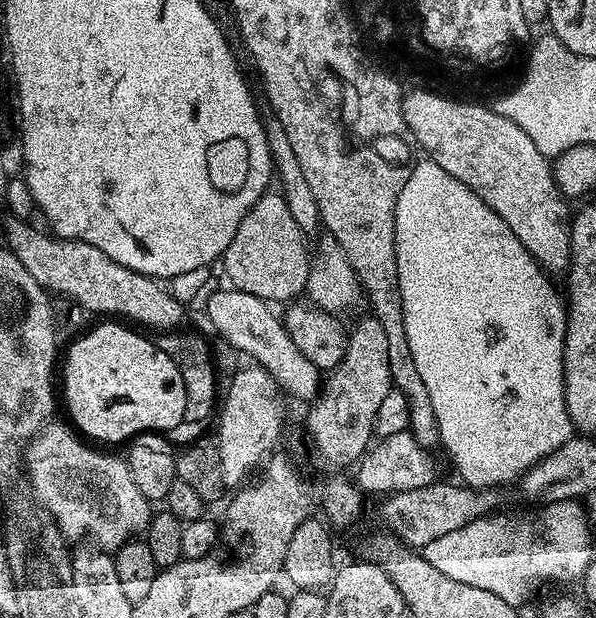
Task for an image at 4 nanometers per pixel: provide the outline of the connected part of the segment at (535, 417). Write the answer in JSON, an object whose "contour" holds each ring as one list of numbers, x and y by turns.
{"contour":[[422,159,415,164,408,175,408,183,404,183,404,191,396,199,394,208,394,242,396,243,396,267,398,268,398,290,402,300,402,318,404,331,408,339,408,347,412,351,412,360,420,371,420,379,424,379,424,387,428,387,428,399,432,399,432,411,438,424,438,439,441,448,450,451,450,457,458,468,458,473,465,484,475,489,499,487,505,481,517,482,527,469,531,469,537,461,542,461,552,451,570,440,575,432,568,415,568,407,564,399,564,375,562,352,566,342,566,311,567,306,558,298,554,285,545,269,538,260,526,250,524,243,516,237,484,203,460,179,452,179,444,167,435,161]]}

